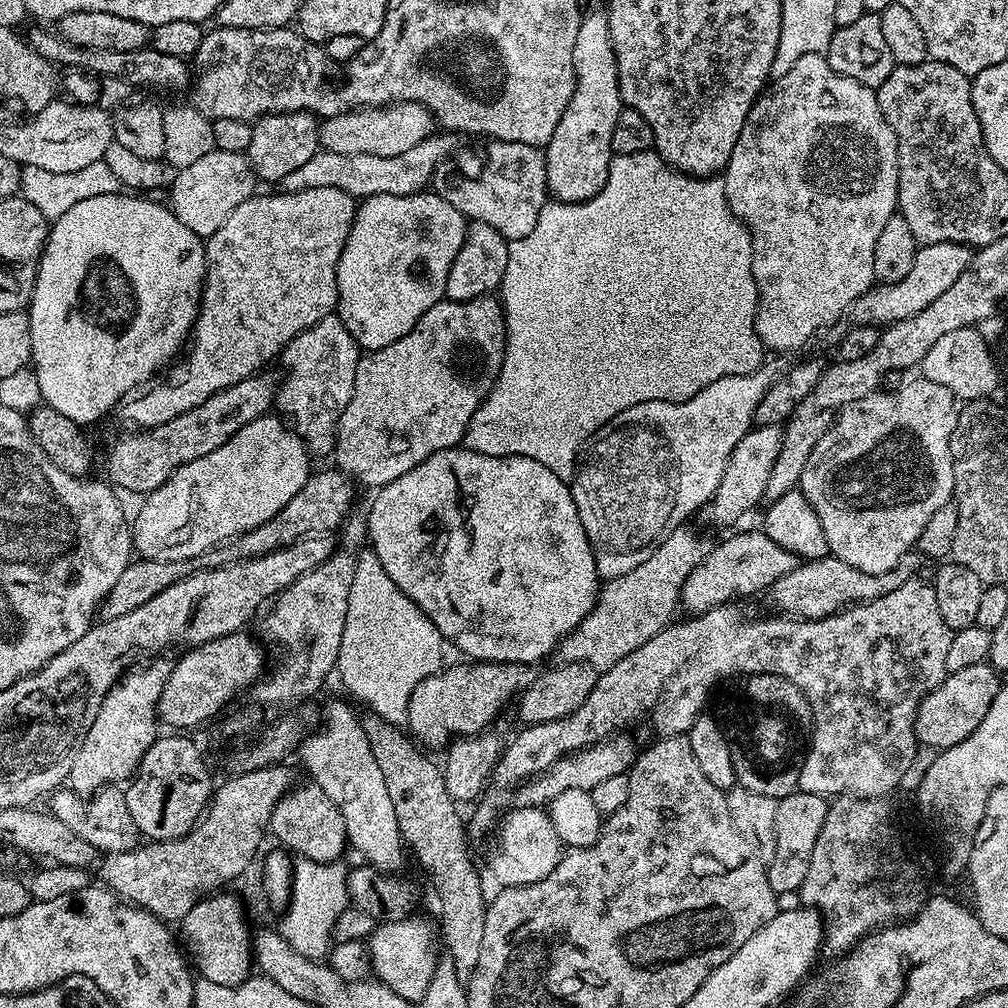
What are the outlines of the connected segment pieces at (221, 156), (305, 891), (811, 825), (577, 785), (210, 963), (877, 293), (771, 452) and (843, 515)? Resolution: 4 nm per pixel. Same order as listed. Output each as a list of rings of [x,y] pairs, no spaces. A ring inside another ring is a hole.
[[[218,147],[198,158],[198,162],[190,162],[190,166],[179,169],[175,175],[170,180],[172,213],[201,238],[212,236],[214,230],[218,230],[218,226],[222,226],[222,222],[242,206],[242,202],[251,198],[258,187],[256,172],[247,155]]]
[[[303,858],[295,861],[292,870],[291,899],[283,909],[284,917],[281,918],[280,924],[278,923],[278,931],[291,948],[298,950],[298,954],[307,956],[309,960],[325,959],[328,947],[334,944],[335,923],[344,909],[349,907],[349,869],[343,868],[342,865],[340,862],[323,864]]]
[[[799,790],[776,801],[774,810],[776,849],[774,858],[767,861],[766,867],[770,886],[777,894],[799,893],[802,882],[806,882],[806,874],[810,871],[810,858],[814,854],[814,842],[818,842],[818,834],[822,834],[822,822],[826,822],[828,805],[829,801],[825,797],[806,794]]]
[[[617,734],[606,740],[599,740],[591,744],[589,748],[583,748],[581,752],[573,752],[564,756],[559,762],[547,772],[539,773],[535,778],[519,785],[515,789],[517,805],[526,808],[538,808],[547,805],[558,794],[566,794],[566,790],[582,790],[591,792],[598,782],[605,778],[625,775],[636,763],[638,747],[628,734]]]
[[[216,892],[196,903],[180,921],[180,938],[189,957],[194,958],[195,971],[201,979],[233,988],[251,977],[254,957],[252,930],[244,918],[242,904],[234,895],[226,893]]]
[[[938,242],[917,247],[910,274],[892,284],[877,283],[866,294],[859,296],[850,309],[851,323],[887,326],[926,310],[926,306],[930,306],[930,302],[935,302],[937,298],[942,298],[942,293],[956,281],[958,274],[966,270],[973,255],[973,249],[969,245],[954,242]]]
[[[774,424],[753,426],[734,446],[734,454],[726,462],[726,470],[722,470],[722,482],[718,482],[718,490],[711,500],[704,505],[702,517],[708,524],[716,528],[731,529],[756,503],[764,500],[766,482],[770,482],[770,470],[774,470],[774,461],[778,458],[778,450],[782,450],[783,431]]]
[[[917,378],[909,384],[902,385],[897,392],[884,391],[874,391],[866,398],[853,400],[842,409],[836,421],[826,430],[826,434],[818,438],[818,446],[810,450],[810,458],[806,458],[806,470],[802,470],[802,478],[798,485],[798,491],[808,499],[810,506],[814,506],[814,514],[818,514],[818,522],[822,522],[822,531],[826,533],[829,553],[846,562],[846,566],[854,566],[854,570],[862,570],[862,574],[886,574],[886,570],[894,570],[894,566],[898,566],[898,558],[915,549],[922,529],[926,526],[926,522],[930,522],[930,517],[953,499],[954,466],[950,438],[956,425],[958,411],[956,397],[950,390],[946,390],[946,386],[938,386],[938,382],[930,382],[923,378]]]

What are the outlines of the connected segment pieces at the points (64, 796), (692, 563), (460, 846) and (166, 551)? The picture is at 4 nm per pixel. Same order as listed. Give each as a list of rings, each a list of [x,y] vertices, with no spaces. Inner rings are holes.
[[[61,786],[51,793],[50,811],[58,822],[66,822],[66,826],[78,838],[86,838],[90,846],[94,846],[101,854],[125,852],[136,847],[138,833],[134,826],[134,818],[130,818],[130,810],[126,806],[124,788],[109,786],[100,789],[90,796],[79,796],[71,787]]]
[[[692,526],[675,528],[650,554],[642,566],[634,566],[621,576],[613,576],[601,587],[596,597],[596,605],[582,618],[582,622],[568,637],[558,645],[554,653],[557,665],[589,664],[597,670],[614,666],[614,662],[622,662],[638,646],[650,642],[654,634],[673,623],[672,616],[681,607],[680,595],[686,586],[686,580],[701,562],[708,557],[709,541],[706,542]]]
[[[375,714],[365,715],[362,719],[362,730],[366,730],[366,738],[370,742],[370,750],[374,750],[374,758],[378,761],[378,766],[382,770],[382,778],[386,778],[386,790],[390,790],[390,802],[394,802],[394,815],[398,817],[398,830],[400,831],[400,836],[404,840],[407,851],[412,852],[416,855],[416,860],[418,863],[424,867],[424,872],[426,875],[432,879],[432,888],[436,891],[436,896],[440,899],[440,916],[444,919],[444,936],[442,932],[442,942],[448,946],[450,959],[454,962],[456,966],[456,973],[458,978],[462,981],[467,982],[471,979],[474,974],[474,970],[478,966],[478,957],[482,955],[482,934],[484,933],[484,910],[486,907],[486,895],[484,896],[484,888],[480,885],[480,872],[476,869],[476,864],[472,861],[472,852],[468,849],[468,843],[470,843],[470,837],[468,835],[468,829],[466,827],[465,817],[460,817],[460,812],[458,809],[457,801],[452,799],[452,796],[446,790],[446,782],[444,781],[444,773],[442,771],[441,765],[436,764],[431,760],[429,753],[427,751],[421,750],[417,743],[409,736],[406,735],[405,729],[403,727],[391,724],[389,720],[383,720],[382,717]]]
[[[279,415],[254,418],[254,422],[242,426],[242,430],[218,446],[218,450],[210,450],[210,454],[202,454],[202,458],[194,458],[192,462],[178,466],[162,486],[141,499],[144,501],[136,512],[136,520],[134,516],[130,524],[135,555],[158,562],[189,560],[234,536],[262,526],[262,522],[274,518],[274,514],[278,514],[278,510],[282,510],[282,506],[286,506],[286,502],[306,486],[310,475],[308,460],[308,447]]]

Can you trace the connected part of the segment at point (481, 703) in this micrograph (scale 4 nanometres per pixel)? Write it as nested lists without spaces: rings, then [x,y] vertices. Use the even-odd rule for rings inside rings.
[[[463,663],[456,664],[453,668],[445,667],[435,672],[433,676],[427,676],[412,691],[408,703],[406,726],[425,749],[444,750],[459,737],[475,736],[485,731],[491,725],[488,723],[511,700],[513,703],[524,689],[529,688],[538,675],[535,664]]]

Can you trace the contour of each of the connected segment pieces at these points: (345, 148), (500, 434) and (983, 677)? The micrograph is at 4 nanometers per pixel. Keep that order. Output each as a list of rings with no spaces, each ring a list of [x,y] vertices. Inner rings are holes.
[[[414,102],[384,104],[381,108],[355,108],[353,112],[327,117],[320,126],[320,147],[336,154],[378,154],[378,158],[392,158],[418,146],[433,132],[434,117],[429,108]]]
[[[639,152],[625,156],[613,155],[606,186],[594,198],[577,204],[549,202],[544,205],[538,222],[526,238],[508,245],[506,274],[498,289],[498,299],[504,309],[504,365],[488,397],[478,406],[463,443],[470,450],[491,456],[525,456],[550,466],[558,478],[571,481],[576,475],[578,457],[585,444],[603,424],[609,424],[622,410],[638,406],[638,402],[655,400],[685,400],[698,390],[718,382],[730,374],[750,374],[766,360],[764,343],[756,333],[756,307],[760,301],[752,269],[752,236],[748,227],[728,210],[723,179],[716,176],[688,176],[668,167],[659,152]]]
[[[985,662],[978,666],[966,666],[966,670],[950,672],[944,681],[918,706],[914,730],[917,741],[932,750],[943,750],[970,738],[982,718],[986,718],[1002,683],[1001,673]]]

